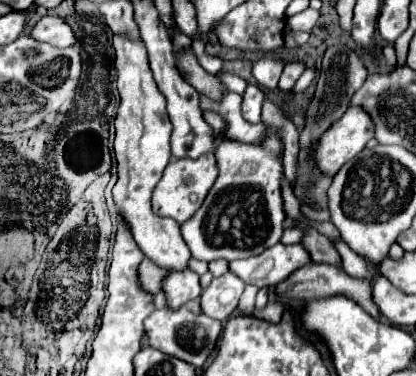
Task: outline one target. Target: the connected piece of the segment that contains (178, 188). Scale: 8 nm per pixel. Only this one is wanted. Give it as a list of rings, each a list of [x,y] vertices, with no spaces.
[[[202,155],[198,159],[188,159],[188,157],[186,159],[172,159],[168,163],[168,167],[164,169],[164,177],[160,179],[160,183],[154,189],[152,211],[160,217],[172,217],[178,223],[184,223],[202,205],[202,199],[206,197],[206,193],[214,185],[216,175],[218,175],[218,169],[216,169],[214,155]]]

